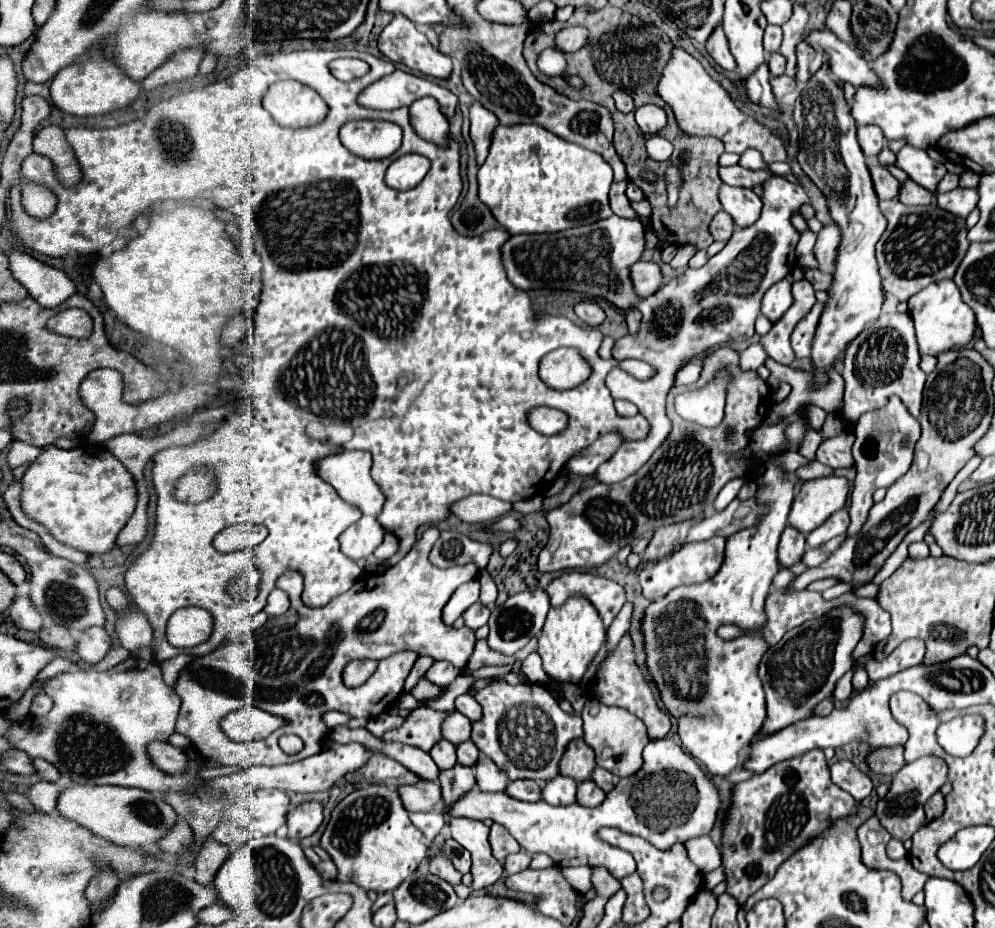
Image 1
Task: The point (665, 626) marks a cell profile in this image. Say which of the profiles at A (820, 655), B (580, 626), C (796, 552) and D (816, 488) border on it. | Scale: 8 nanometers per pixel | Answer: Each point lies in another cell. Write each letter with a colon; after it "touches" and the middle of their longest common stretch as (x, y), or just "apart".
A: touches (762, 689)
B: apart
C: touches (778, 543)
D: touches (791, 505)

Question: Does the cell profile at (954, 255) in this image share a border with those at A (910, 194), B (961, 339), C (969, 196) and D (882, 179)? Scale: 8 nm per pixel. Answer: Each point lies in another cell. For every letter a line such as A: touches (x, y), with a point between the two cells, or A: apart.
A: touches (913, 205)
B: touches (927, 286)
C: touches (947, 211)
D: touches (888, 199)

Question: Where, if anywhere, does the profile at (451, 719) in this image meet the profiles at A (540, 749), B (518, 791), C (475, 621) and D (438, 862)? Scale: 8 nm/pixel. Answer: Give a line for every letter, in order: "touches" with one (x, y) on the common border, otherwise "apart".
A: touches (470, 730)
B: apart
C: apart
D: apart

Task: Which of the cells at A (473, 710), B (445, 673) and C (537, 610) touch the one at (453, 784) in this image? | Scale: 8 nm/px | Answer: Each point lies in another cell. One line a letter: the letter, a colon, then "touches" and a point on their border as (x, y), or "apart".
A: apart
B: apart
C: apart

